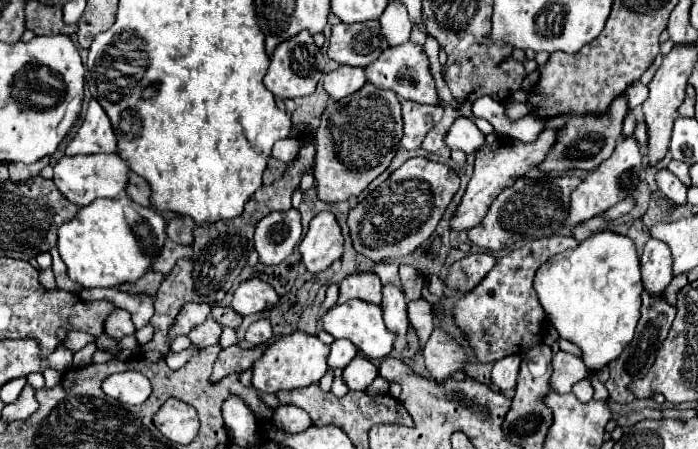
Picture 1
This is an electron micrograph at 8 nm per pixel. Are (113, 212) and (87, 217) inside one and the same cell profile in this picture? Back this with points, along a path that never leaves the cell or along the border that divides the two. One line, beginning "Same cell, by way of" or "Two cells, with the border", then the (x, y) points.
Same cell, by way of (100, 213)

